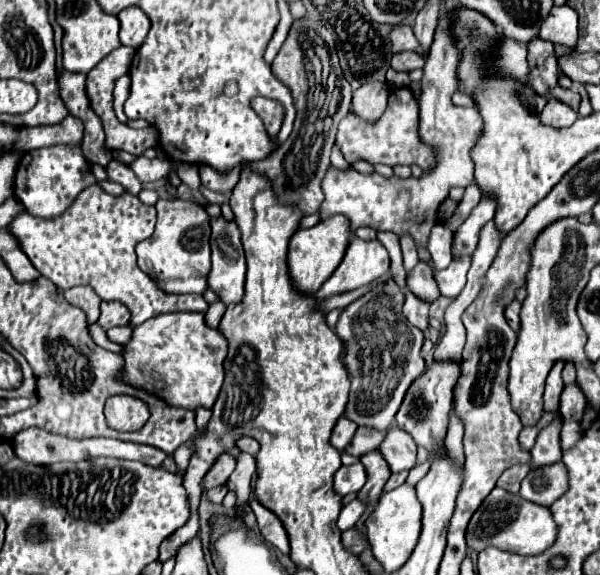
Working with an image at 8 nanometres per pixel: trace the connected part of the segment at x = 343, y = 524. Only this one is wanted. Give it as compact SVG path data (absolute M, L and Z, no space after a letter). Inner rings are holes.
M357 498L351 500L351 502L341 510L341 514L339 514L339 520L337 520L339 530L349 530L349 528L353 528L353 526L361 520L363 514L365 514L365 504L359 502Z

